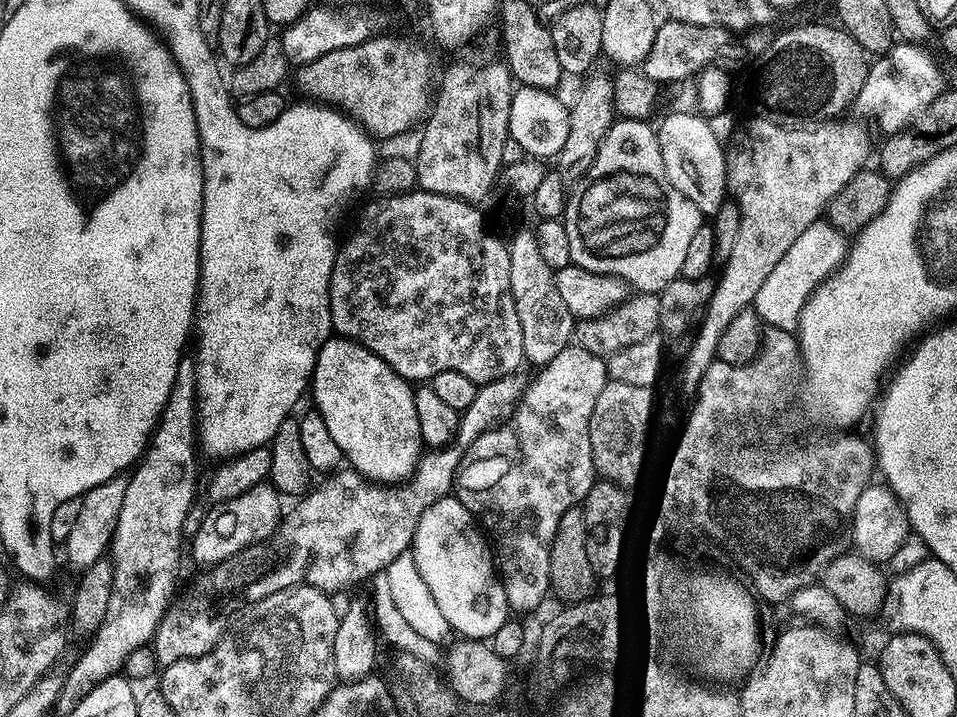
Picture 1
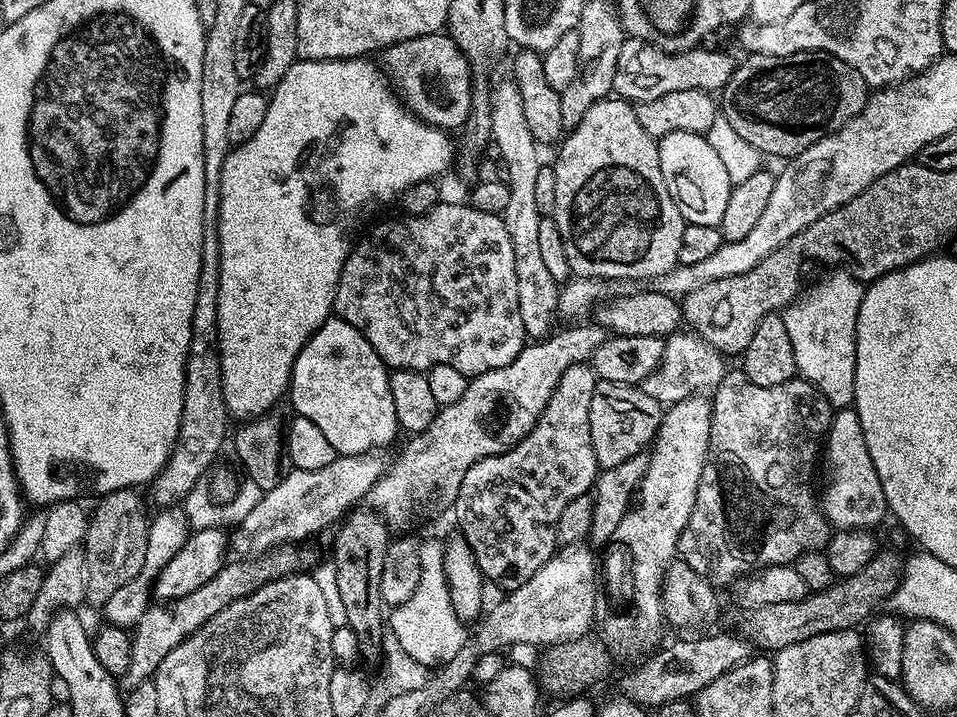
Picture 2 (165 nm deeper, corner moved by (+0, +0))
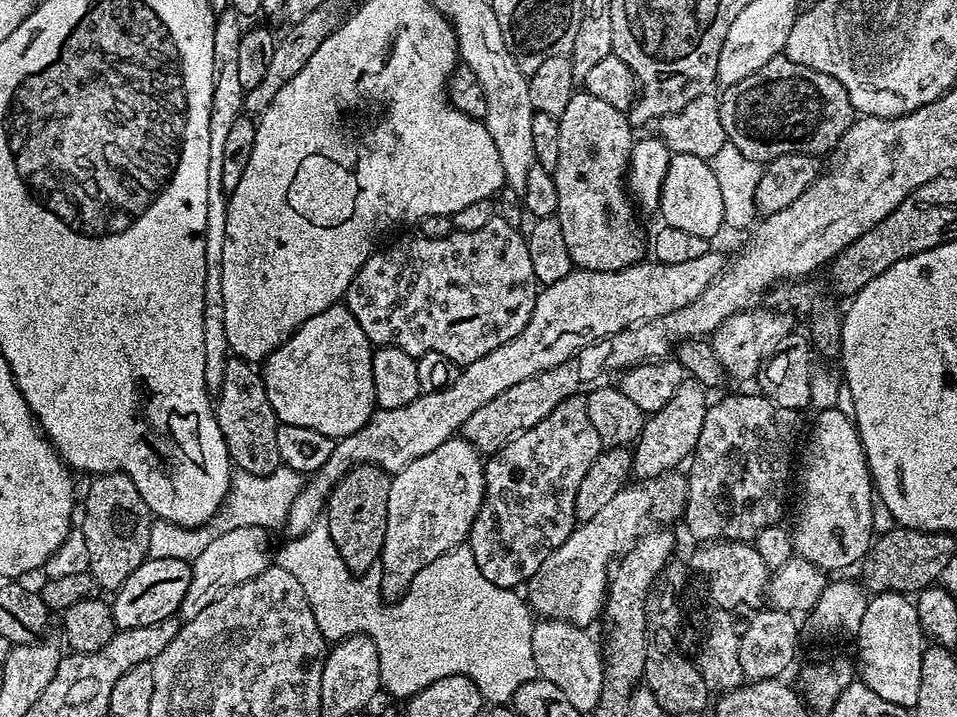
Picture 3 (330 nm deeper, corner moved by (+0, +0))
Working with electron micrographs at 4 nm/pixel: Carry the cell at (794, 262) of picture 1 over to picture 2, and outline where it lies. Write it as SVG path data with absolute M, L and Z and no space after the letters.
M843 270L831 271L828 276L789 304L782 315L794 347L797 373L819 389L833 407L849 407L854 402L856 328L864 286Z

